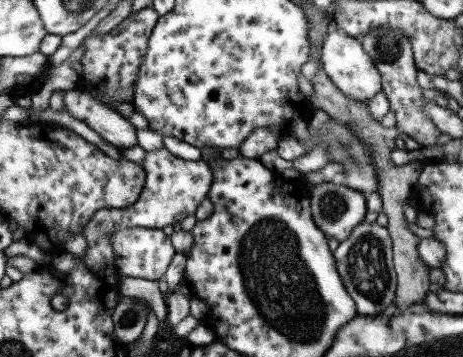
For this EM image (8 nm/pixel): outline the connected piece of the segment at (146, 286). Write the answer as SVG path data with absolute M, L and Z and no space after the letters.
M125 277L121 295L148 302L150 309L156 316L158 327L165 321L167 312L165 296L159 292L156 281Z

